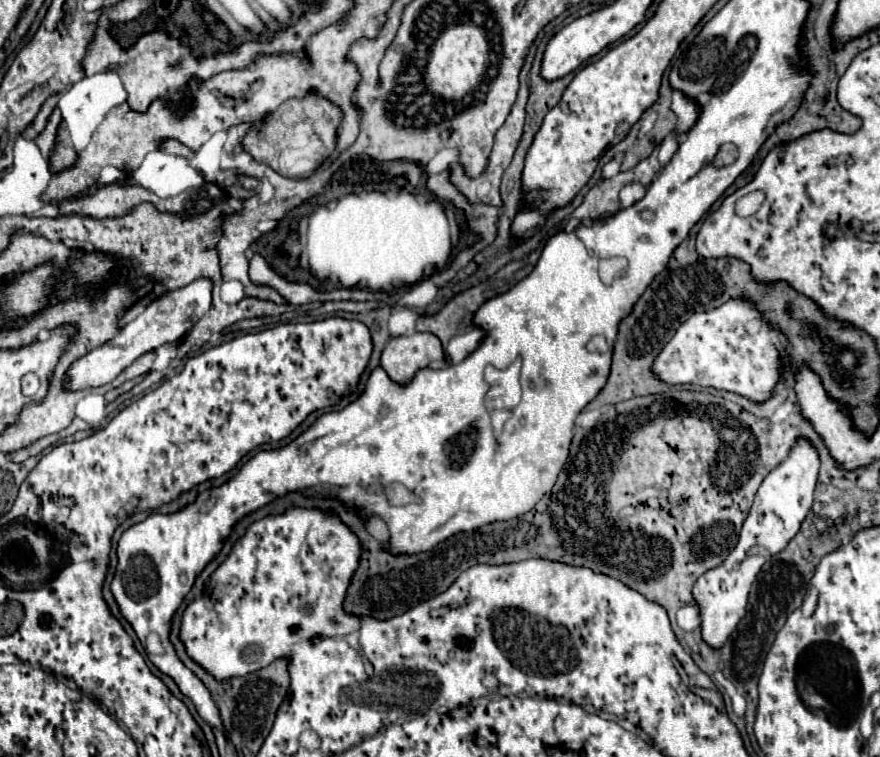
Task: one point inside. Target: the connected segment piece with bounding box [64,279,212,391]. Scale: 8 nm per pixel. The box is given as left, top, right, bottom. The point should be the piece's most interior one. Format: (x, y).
(166, 319)

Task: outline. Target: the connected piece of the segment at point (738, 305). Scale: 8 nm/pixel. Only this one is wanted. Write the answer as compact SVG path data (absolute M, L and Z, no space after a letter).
M728 301L708 313L694 313L672 337L672 341L656 357L656 373L670 385L694 383L740 393L752 401L766 401L780 375L780 349L786 345L782 333L768 329L764 317L744 305L744 301Z

